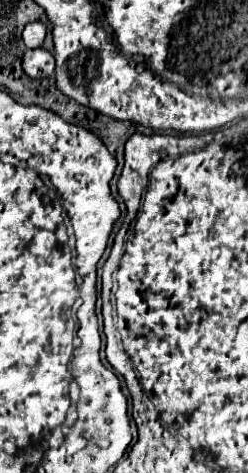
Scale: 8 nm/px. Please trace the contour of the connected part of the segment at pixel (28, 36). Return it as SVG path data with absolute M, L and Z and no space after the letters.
M41 21L27 23L25 29L23 29L23 43L25 43L29 49L41 47L43 41L45 41L45 35L47 35L47 25L45 25L45 23L41 23Z

